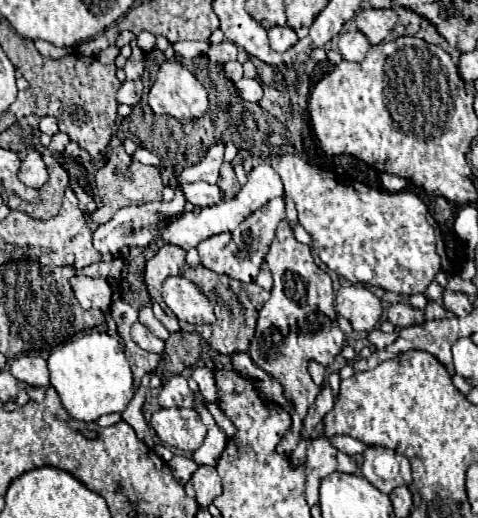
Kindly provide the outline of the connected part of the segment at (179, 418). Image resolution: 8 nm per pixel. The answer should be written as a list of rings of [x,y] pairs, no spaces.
[[[158,409],[150,423],[164,445],[182,451],[196,451],[206,437],[206,427],[194,409]]]

